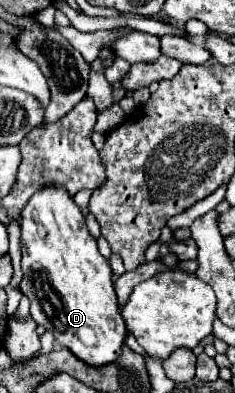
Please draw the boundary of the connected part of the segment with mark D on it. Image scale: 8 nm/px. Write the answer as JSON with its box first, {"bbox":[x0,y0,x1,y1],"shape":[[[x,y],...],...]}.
{"bbox":[20,183,126,367],"shape":[[[54,183],[40,187],[22,211],[20,227],[24,271],[20,291],[30,299],[32,319],[84,363],[98,367],[118,359],[126,325],[116,301],[112,269],[100,255],[72,195]]]}

